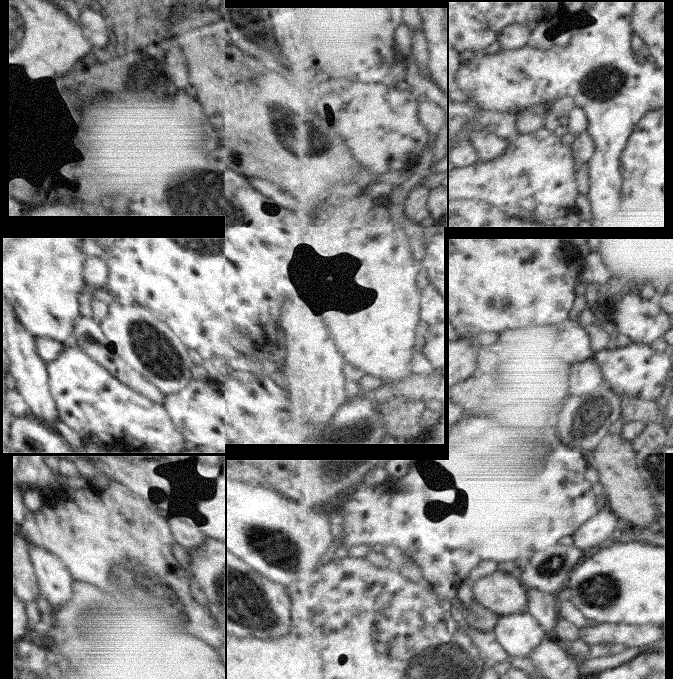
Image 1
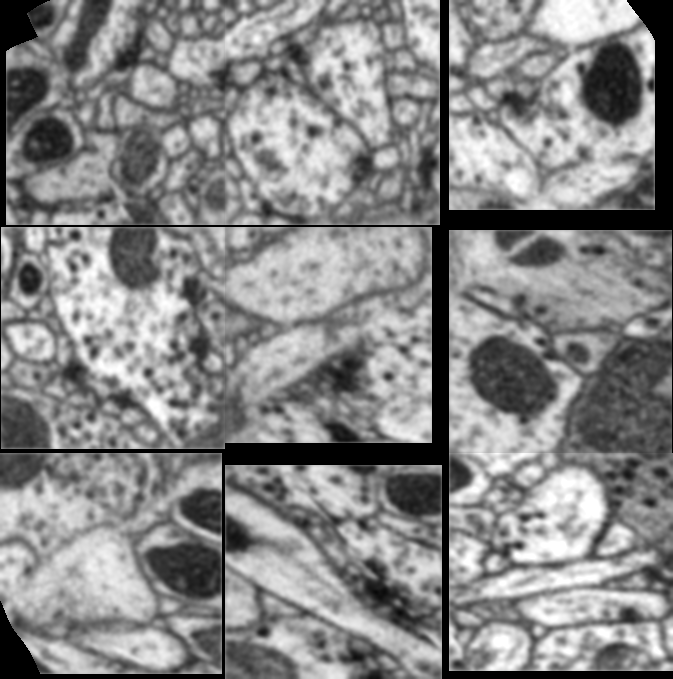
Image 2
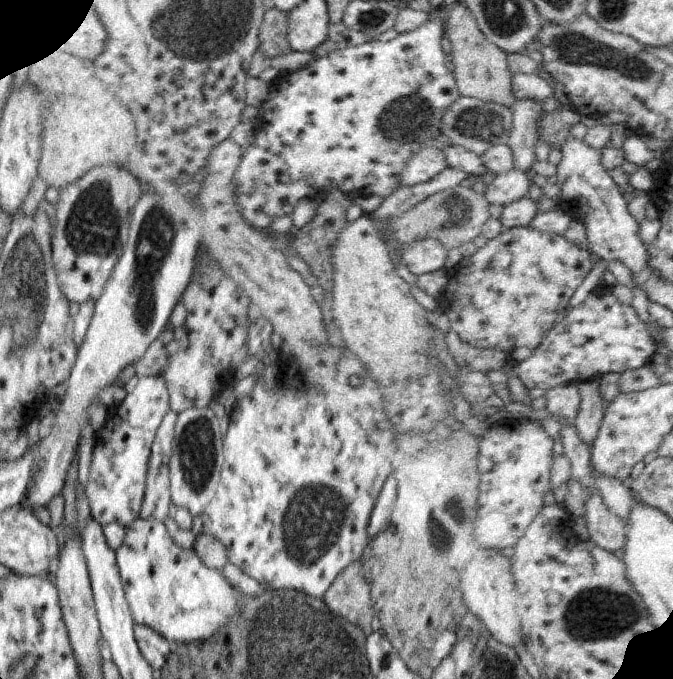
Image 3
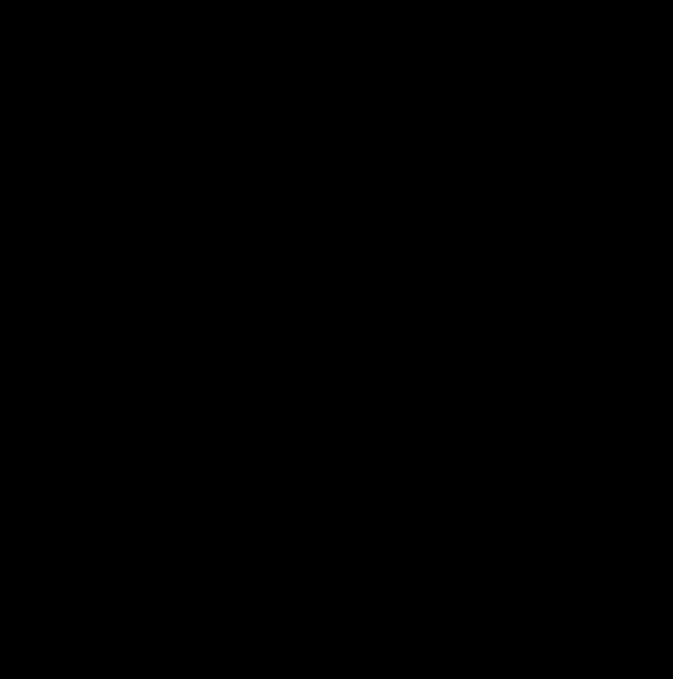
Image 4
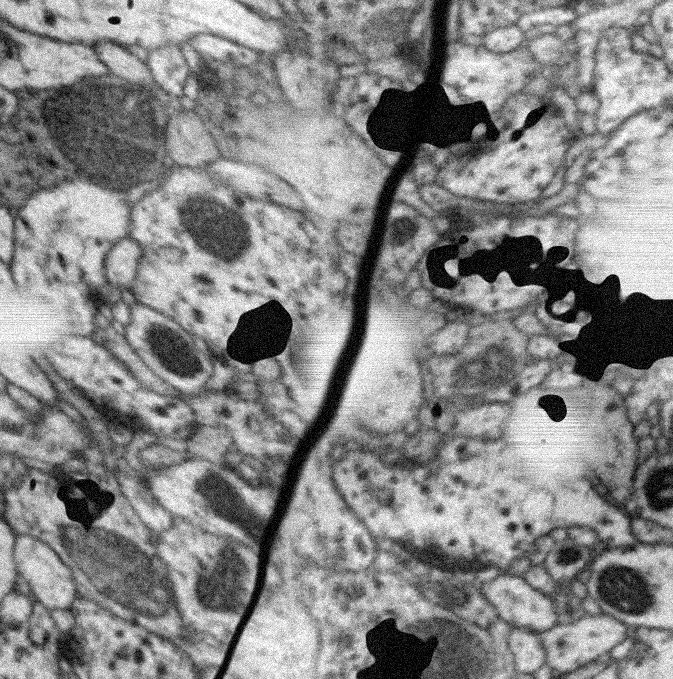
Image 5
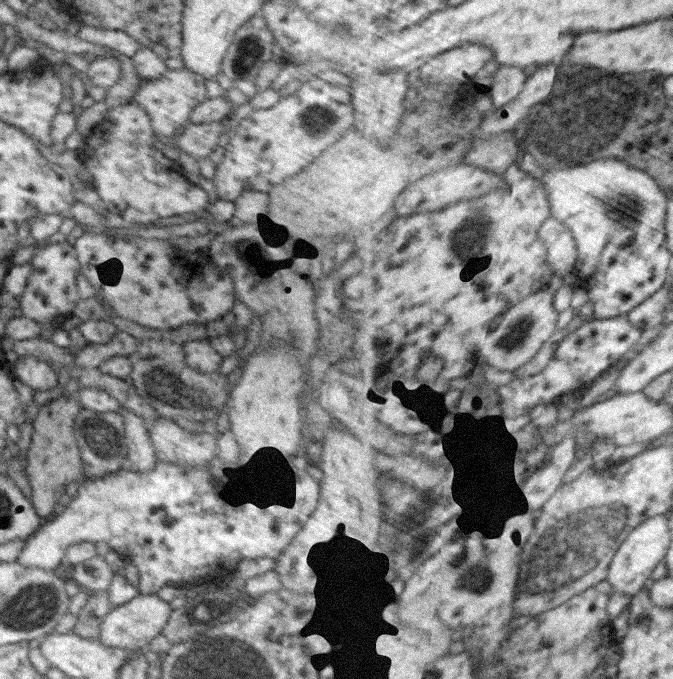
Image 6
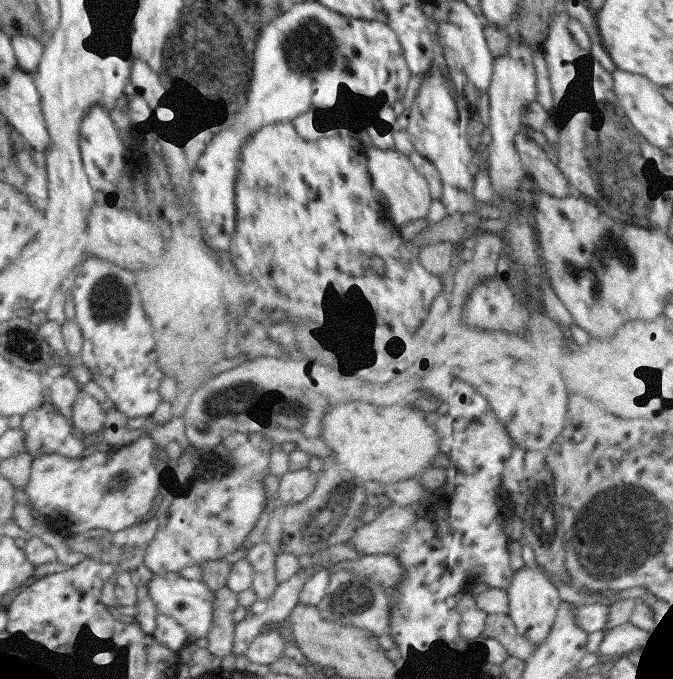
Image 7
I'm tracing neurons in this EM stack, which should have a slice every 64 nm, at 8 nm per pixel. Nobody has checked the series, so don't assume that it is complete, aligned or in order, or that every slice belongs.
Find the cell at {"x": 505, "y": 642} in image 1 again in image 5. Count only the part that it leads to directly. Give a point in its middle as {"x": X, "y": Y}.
{"x": 525, "y": 645}

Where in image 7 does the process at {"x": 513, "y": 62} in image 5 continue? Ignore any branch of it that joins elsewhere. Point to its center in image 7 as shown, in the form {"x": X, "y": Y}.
{"x": 47, "y": 431}

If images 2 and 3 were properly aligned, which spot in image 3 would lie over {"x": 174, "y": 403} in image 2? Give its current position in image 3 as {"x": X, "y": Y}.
{"x": 260, "y": 179}

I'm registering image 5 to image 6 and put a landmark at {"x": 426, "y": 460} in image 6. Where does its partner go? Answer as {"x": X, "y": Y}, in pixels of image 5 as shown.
{"x": 265, "y": 453}

